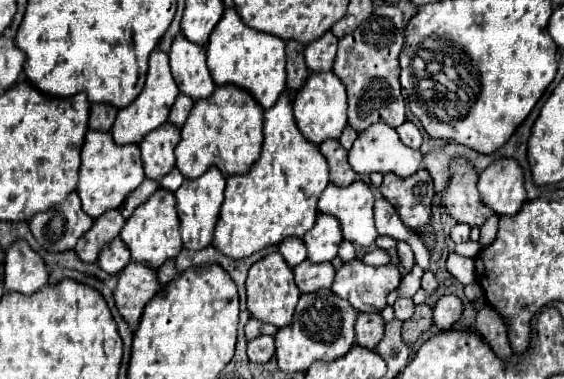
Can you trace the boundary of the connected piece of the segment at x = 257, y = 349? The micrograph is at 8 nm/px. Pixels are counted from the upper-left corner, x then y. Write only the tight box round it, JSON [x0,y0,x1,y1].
[248,336,274,362]

